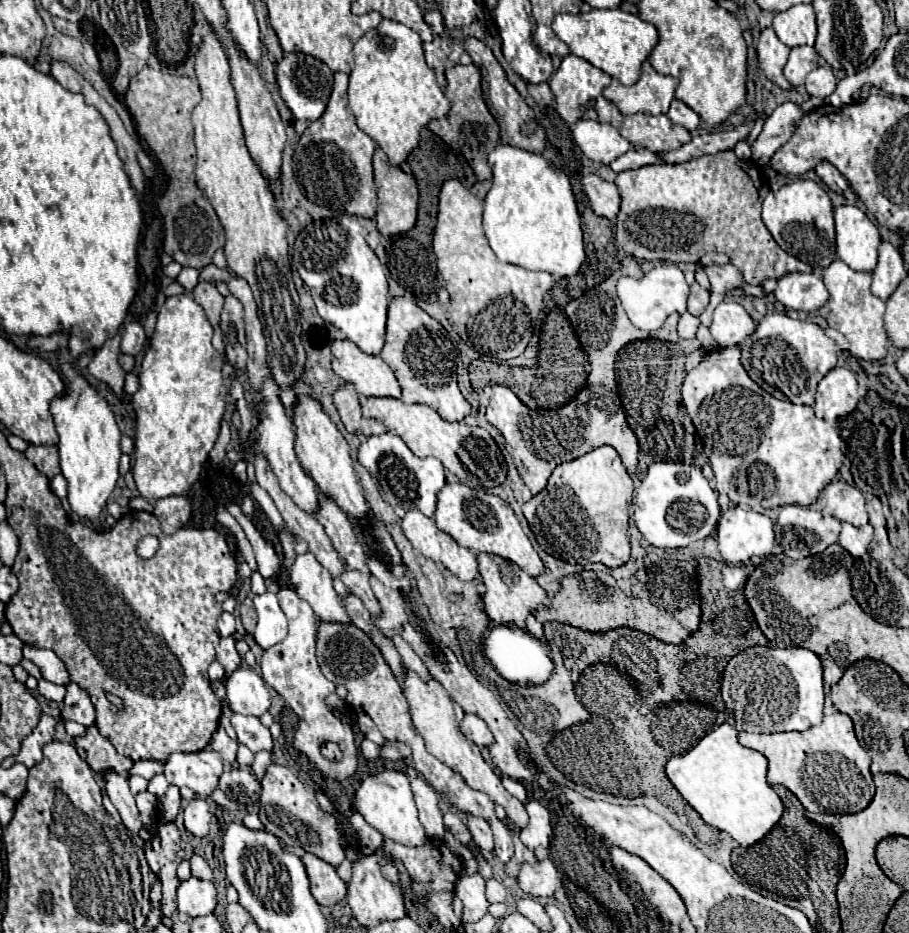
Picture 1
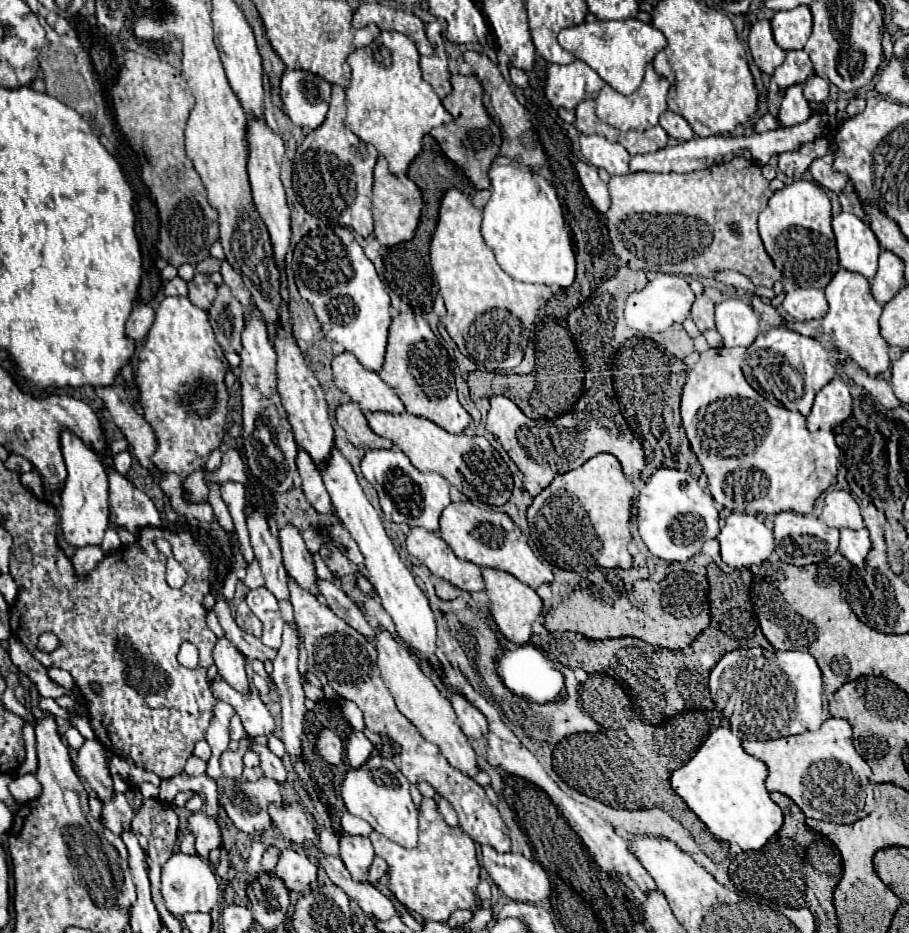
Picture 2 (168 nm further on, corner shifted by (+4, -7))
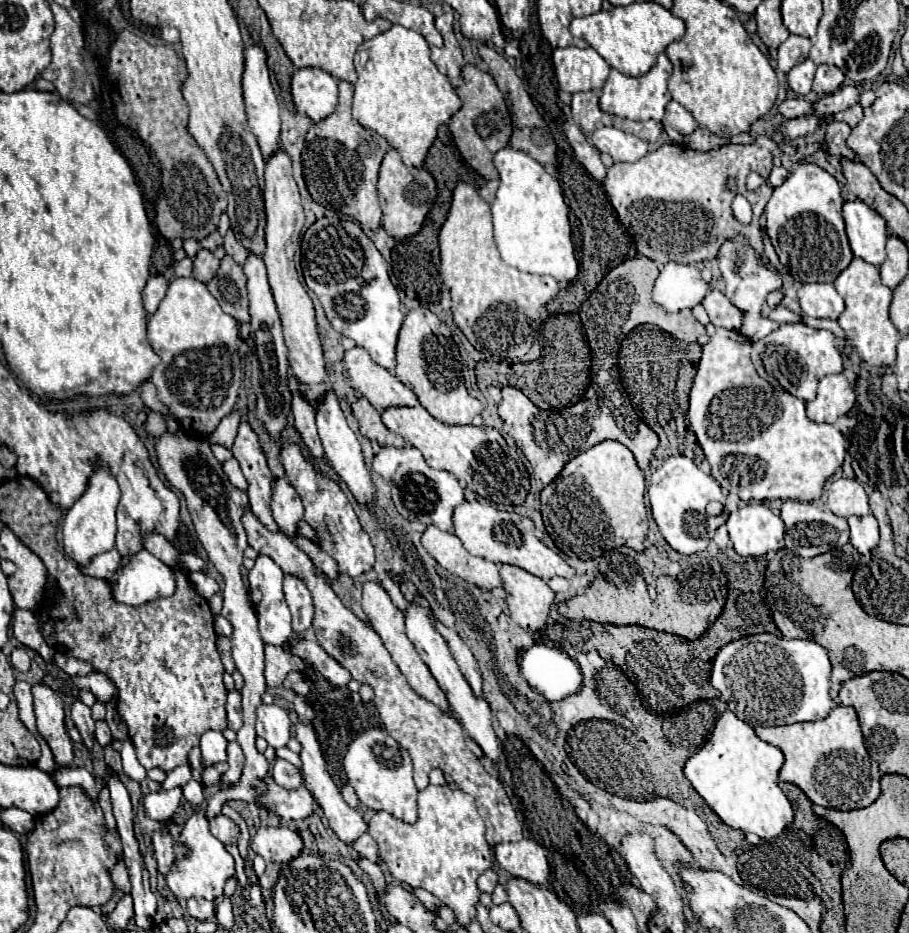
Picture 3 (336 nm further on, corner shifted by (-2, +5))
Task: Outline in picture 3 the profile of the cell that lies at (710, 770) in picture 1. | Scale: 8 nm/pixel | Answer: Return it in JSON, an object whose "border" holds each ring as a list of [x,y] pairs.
{"border":[[[724,711],[712,735],[684,765],[684,775],[708,803],[708,807],[732,829],[752,831],[762,839],[774,839],[792,823],[794,811],[778,787],[778,771],[784,755],[778,747],[756,737],[754,729],[732,711]]]}

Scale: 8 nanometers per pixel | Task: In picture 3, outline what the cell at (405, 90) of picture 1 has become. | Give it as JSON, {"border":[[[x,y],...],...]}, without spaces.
{"border":[[[392,25],[386,33],[364,41],[356,55],[354,67],[358,73],[352,115],[356,121],[380,133],[402,157],[408,167],[422,167],[430,145],[436,139],[438,127],[462,107],[460,97],[430,61],[426,39],[402,25]]]}

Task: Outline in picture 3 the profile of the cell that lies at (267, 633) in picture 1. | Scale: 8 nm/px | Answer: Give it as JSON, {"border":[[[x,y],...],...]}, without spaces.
{"border":[[[258,555],[256,565],[250,569],[250,575],[248,575],[250,597],[252,597],[256,617],[260,623],[260,635],[262,635],[262,641],[270,643],[270,645],[282,645],[294,633],[292,625],[290,625],[292,623],[290,611],[288,611],[288,605],[286,605],[284,593],[282,593],[282,579],[284,579],[282,569],[270,557],[264,557],[264,555]]]}

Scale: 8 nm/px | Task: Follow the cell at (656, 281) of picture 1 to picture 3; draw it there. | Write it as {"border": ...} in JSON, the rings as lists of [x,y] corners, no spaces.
{"border":[[[666,263],[654,283],[652,301],[666,313],[678,313],[698,305],[708,291],[708,283],[700,277],[696,265]]]}

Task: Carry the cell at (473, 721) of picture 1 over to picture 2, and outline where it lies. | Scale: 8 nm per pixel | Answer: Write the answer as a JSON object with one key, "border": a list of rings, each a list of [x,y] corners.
{"border":[[[452,691],[448,695],[448,699],[456,711],[462,733],[470,739],[482,737],[482,733],[488,729],[486,717],[478,709],[474,709],[474,705],[470,705],[470,701],[466,701],[466,697],[462,697],[462,693],[458,693],[458,691]]]}

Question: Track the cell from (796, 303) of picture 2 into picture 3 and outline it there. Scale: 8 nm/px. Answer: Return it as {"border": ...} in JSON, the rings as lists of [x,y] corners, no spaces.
{"border":[[[804,283],[798,289],[798,301],[802,315],[808,317],[836,319],[844,309],[844,301],[832,283]]]}

